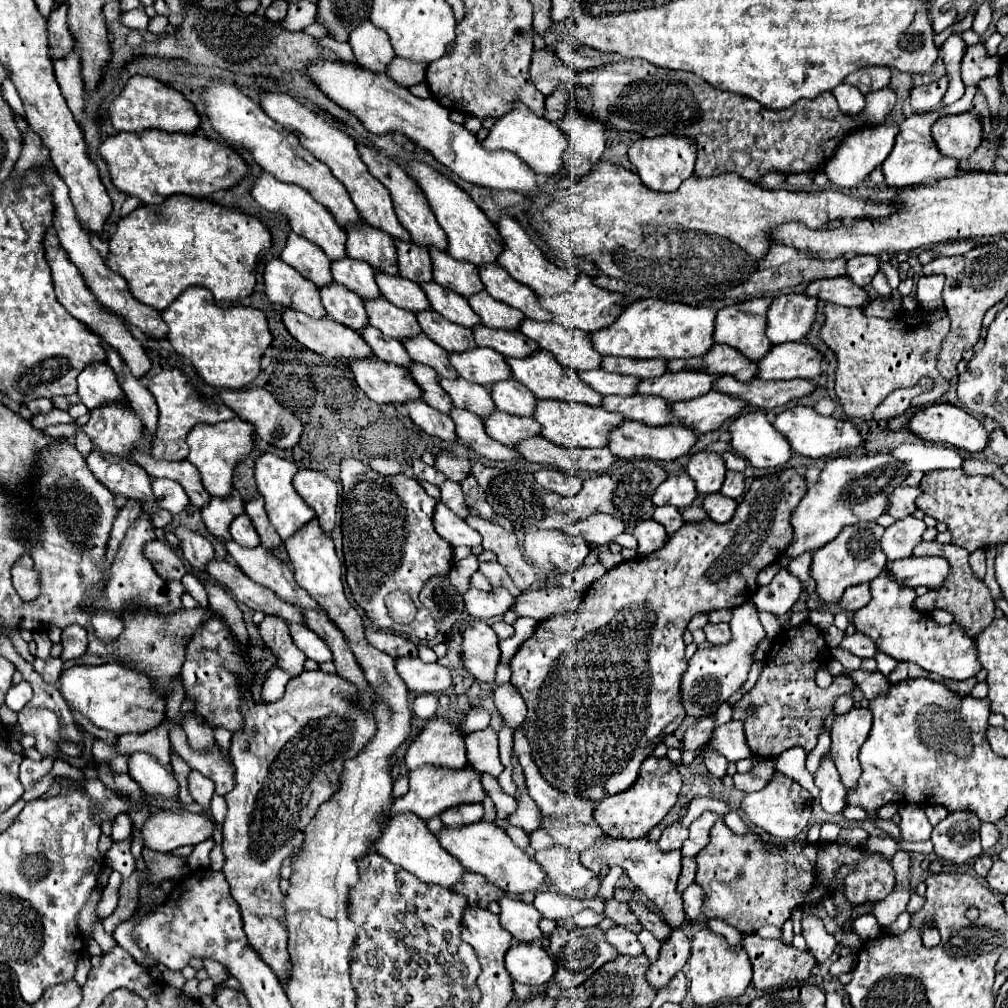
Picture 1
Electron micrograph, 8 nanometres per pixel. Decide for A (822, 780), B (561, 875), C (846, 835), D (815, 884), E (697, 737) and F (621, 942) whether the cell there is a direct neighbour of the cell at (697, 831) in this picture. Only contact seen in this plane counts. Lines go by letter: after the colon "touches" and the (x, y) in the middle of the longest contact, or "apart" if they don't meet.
A: apart
B: apart
C: apart
D: touches (708, 837)
E: apart
F: apart

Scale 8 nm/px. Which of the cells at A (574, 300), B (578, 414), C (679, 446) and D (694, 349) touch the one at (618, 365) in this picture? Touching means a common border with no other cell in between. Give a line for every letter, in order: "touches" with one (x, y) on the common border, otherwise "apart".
A: apart
B: apart
C: apart
D: touches (635, 358)

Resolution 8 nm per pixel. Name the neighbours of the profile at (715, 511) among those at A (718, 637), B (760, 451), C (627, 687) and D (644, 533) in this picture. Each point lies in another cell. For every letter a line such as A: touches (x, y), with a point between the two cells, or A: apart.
A: apart
B: apart
C: touches (728, 520)
D: apart

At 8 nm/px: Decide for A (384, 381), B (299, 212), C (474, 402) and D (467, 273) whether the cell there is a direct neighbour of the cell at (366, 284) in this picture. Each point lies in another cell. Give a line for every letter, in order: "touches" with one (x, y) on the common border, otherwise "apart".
A: apart
B: touches (338, 258)
C: apart
D: apart

